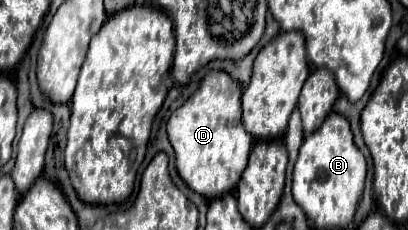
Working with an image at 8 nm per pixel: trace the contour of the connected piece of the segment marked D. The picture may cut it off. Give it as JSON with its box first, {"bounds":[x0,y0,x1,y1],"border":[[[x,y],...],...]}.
{"bounds":[168,71,254,199],"border":[[[210,71],[200,89],[168,121],[168,137],[176,153],[178,173],[192,191],[206,199],[234,191],[248,163],[254,139],[242,125],[240,95],[242,87],[238,81],[222,71]]]}

